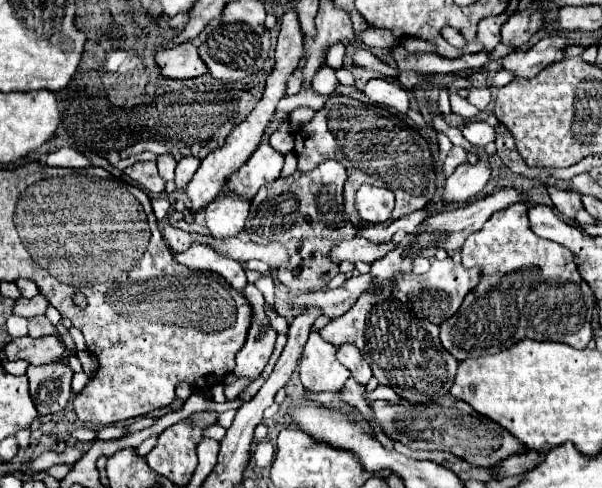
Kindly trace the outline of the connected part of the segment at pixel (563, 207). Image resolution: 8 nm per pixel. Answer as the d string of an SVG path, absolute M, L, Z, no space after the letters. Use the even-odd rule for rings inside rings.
M547 187L547 189L549 189L549 195L551 195L551 201L553 201L555 209L565 219L575 221L575 215L583 209L581 195L577 191L561 191L561 189L555 189L555 187Z

